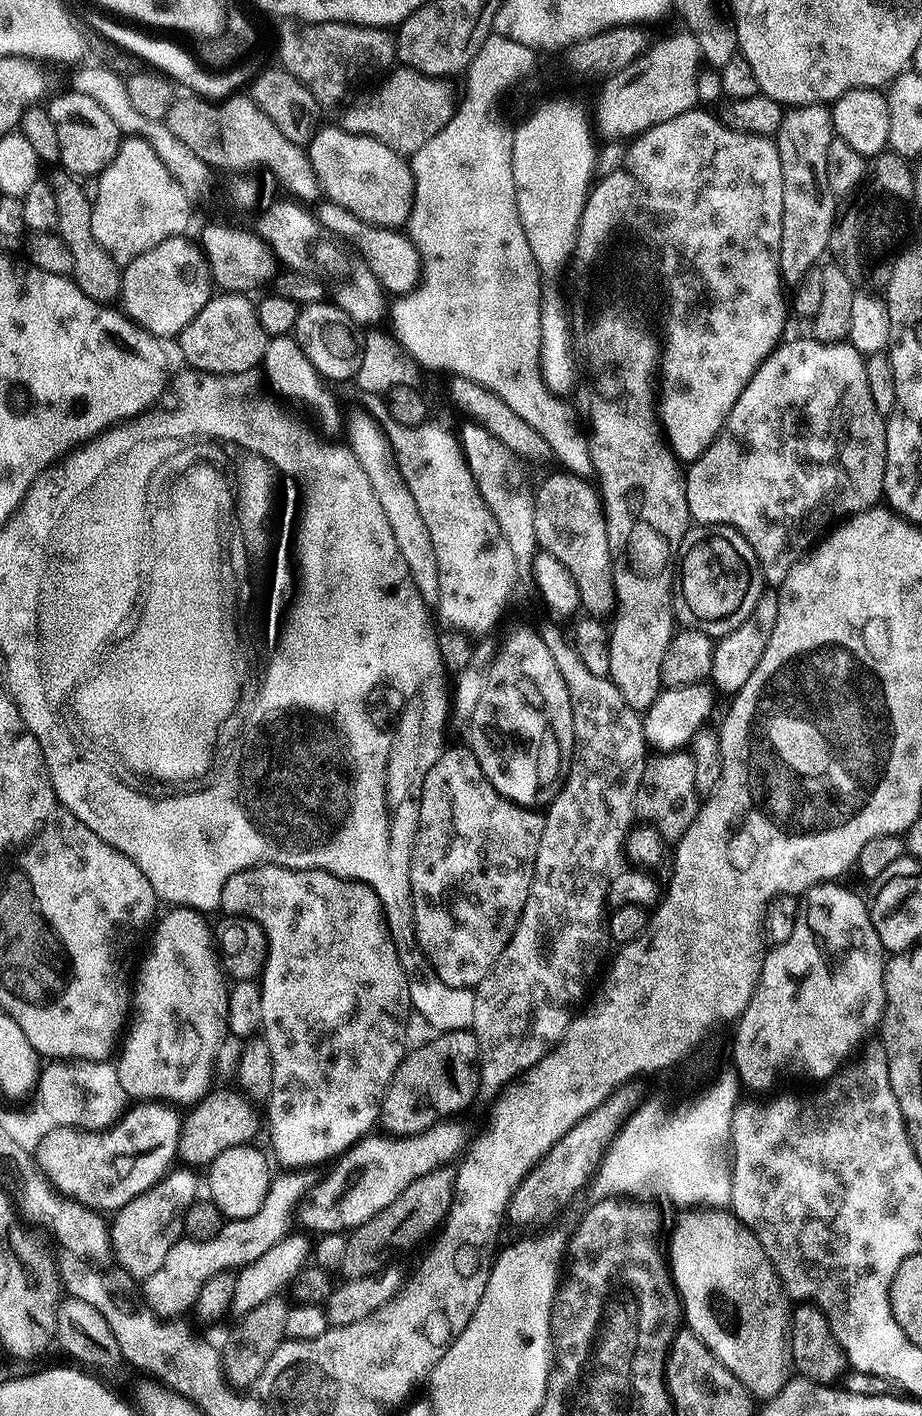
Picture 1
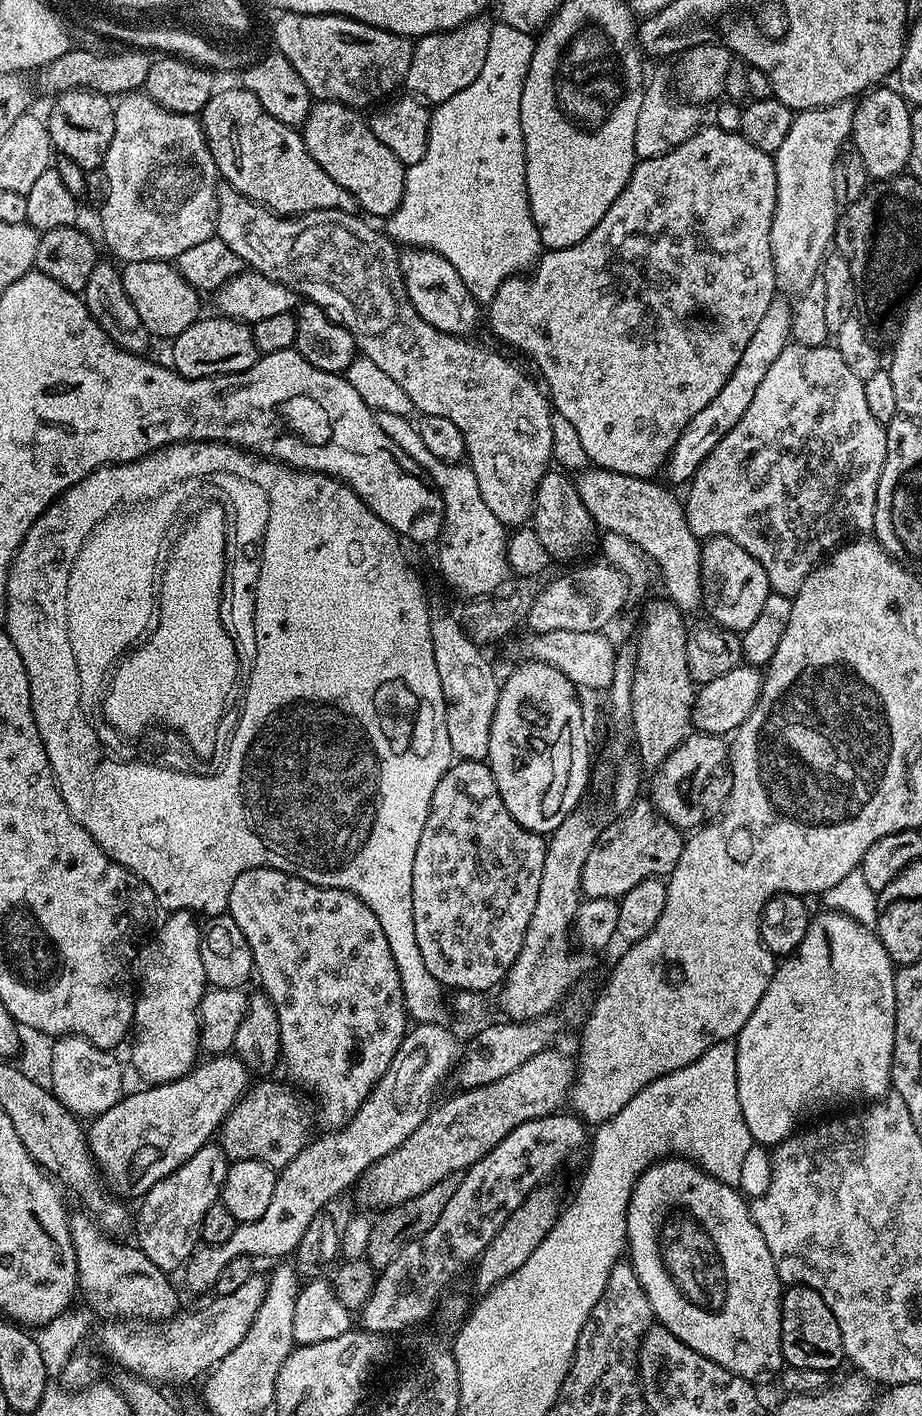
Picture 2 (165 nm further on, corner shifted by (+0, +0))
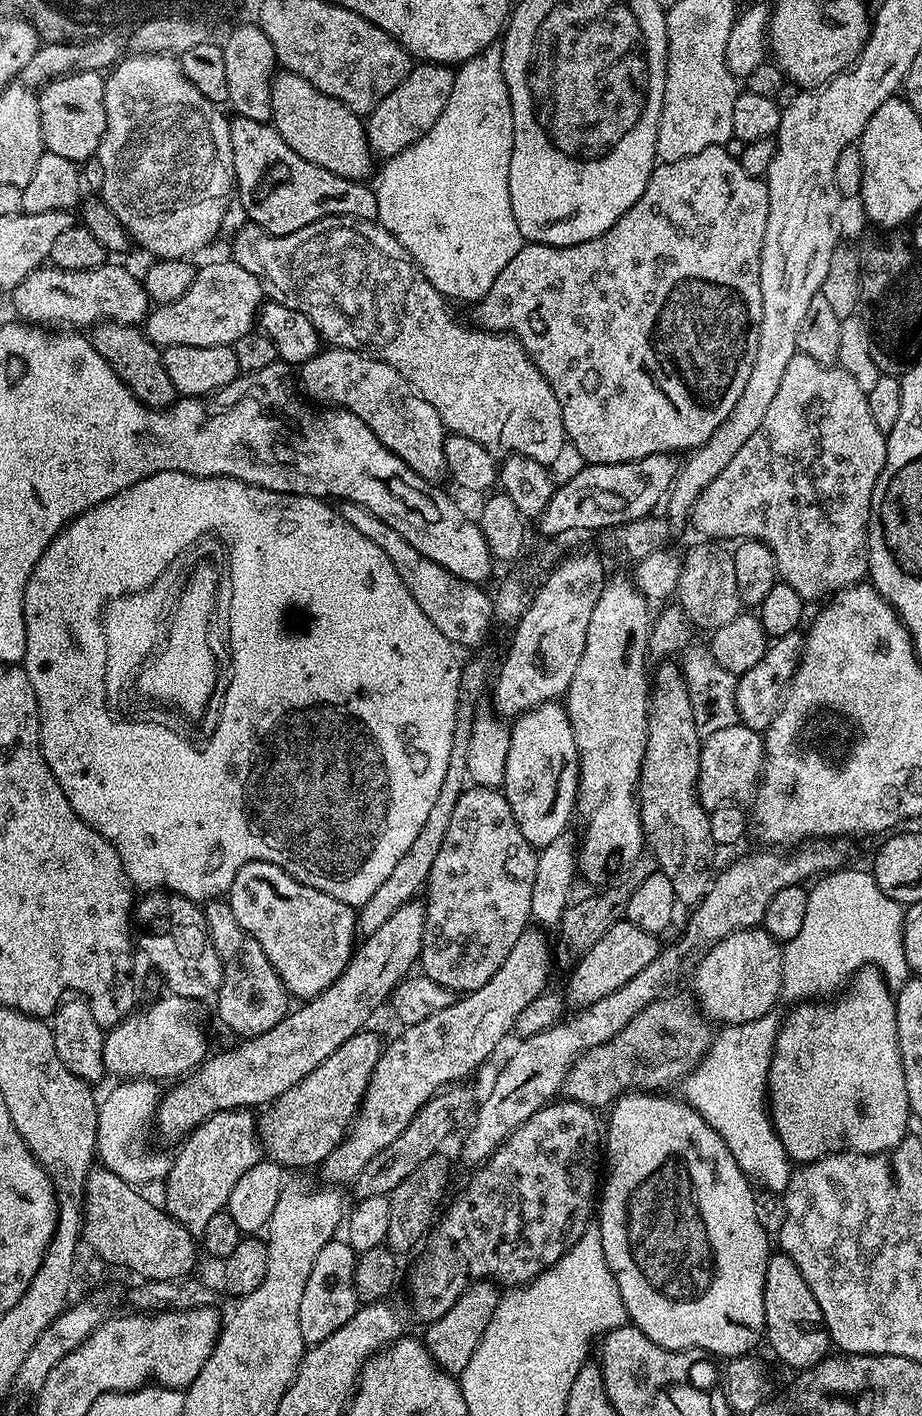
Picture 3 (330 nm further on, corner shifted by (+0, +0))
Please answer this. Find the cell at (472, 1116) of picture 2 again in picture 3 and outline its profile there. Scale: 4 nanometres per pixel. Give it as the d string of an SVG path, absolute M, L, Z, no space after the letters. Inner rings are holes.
M665 995L646 1006L628 1025L612 1037L610 1041L598 1045L578 1057L564 1080L562 1096L576 1104L585 1104L593 1110L607 1109L616 1103L626 1092L659 1093L668 1090L671 1084L679 1085L708 1055L714 1039L714 1028L707 1016L700 1010L700 1005L691 995Z

